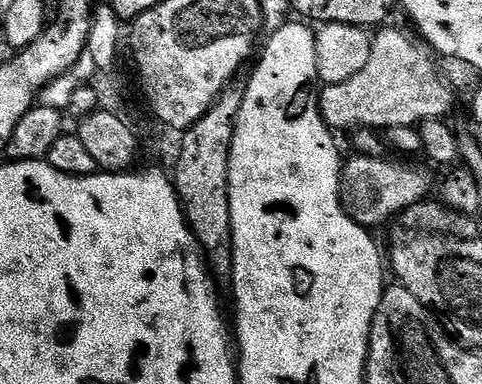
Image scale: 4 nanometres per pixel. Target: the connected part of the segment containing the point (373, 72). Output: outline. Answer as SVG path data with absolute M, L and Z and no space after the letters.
M386 26L379 36L371 39L372 54L368 58L368 66L360 70L348 82L325 85L317 97L318 108L322 112L324 122L332 130L350 128L349 130L387 130L392 127L415 127L423 120L441 120L449 117L450 107L454 104L454 92L446 85L442 72L438 69L435 53L429 44L417 35L409 36L398 28Z

